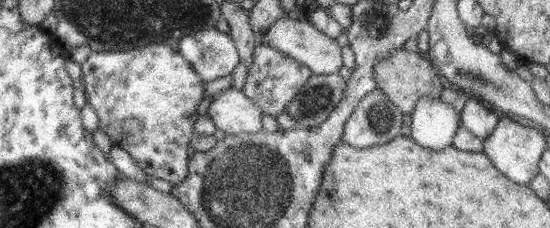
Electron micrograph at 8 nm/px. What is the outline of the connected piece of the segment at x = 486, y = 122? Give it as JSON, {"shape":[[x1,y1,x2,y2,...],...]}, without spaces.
{"shape":[[468,98,459,114,461,126,469,130,474,136,485,140,494,130,501,114,495,112,477,99]]}

